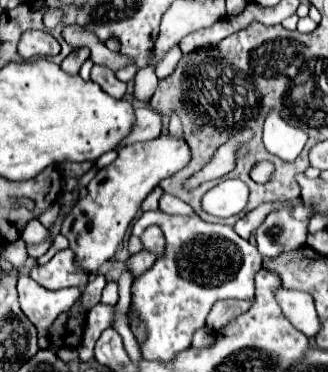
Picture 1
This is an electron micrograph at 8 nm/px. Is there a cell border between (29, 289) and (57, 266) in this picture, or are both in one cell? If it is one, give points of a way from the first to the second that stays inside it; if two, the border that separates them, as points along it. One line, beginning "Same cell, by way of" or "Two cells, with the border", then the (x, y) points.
Two cells, with the border (27, 272), (36, 283), (39, 283), (46, 289), (58, 290), (68, 287), (79, 287)

